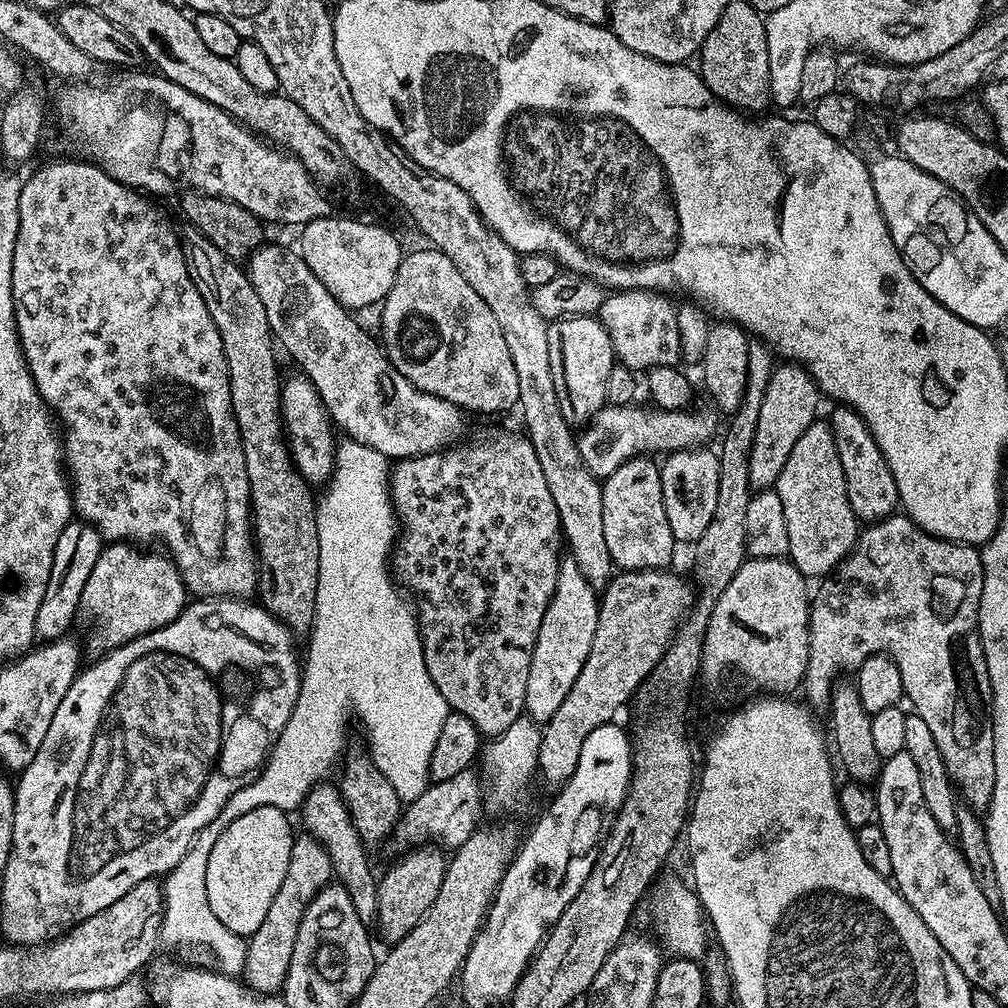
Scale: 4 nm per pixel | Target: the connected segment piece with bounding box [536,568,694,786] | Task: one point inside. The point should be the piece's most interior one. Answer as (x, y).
(639, 613)

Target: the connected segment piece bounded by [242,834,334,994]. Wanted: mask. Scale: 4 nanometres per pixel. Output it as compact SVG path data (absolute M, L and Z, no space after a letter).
M307 834L297 835L292 842L286 878L282 878L282 890L274 894L274 902L270 902L270 910L266 910L266 922L262 922L256 933L246 940L248 957L242 976L253 992L276 994L283 989L290 958L294 958L294 942L298 938L302 918L312 899L333 880L330 854L326 854L322 842Z

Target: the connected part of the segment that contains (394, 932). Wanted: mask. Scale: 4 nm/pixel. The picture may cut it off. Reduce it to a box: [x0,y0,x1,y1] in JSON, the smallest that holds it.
[376,846,446,942]

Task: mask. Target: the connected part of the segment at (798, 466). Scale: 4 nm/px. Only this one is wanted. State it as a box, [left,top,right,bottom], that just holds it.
[774,423,862,578]

